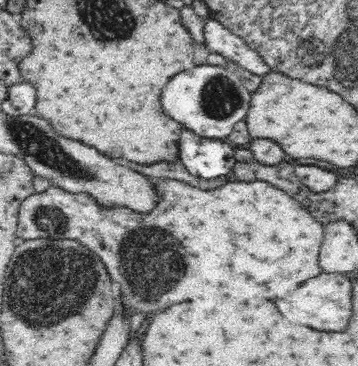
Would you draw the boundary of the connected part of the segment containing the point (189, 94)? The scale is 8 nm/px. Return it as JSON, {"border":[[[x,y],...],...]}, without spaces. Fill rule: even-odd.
{"border":[[[195,64],[186,72],[180,72],[178,76],[174,76],[166,84],[164,94],[162,94],[162,108],[164,108],[164,112],[170,118],[174,118],[176,122],[180,122],[184,129],[191,130],[192,133],[206,138],[227,139],[234,125],[241,120],[246,120],[250,104],[251,93],[244,87],[240,77],[236,73],[218,65]]]}

